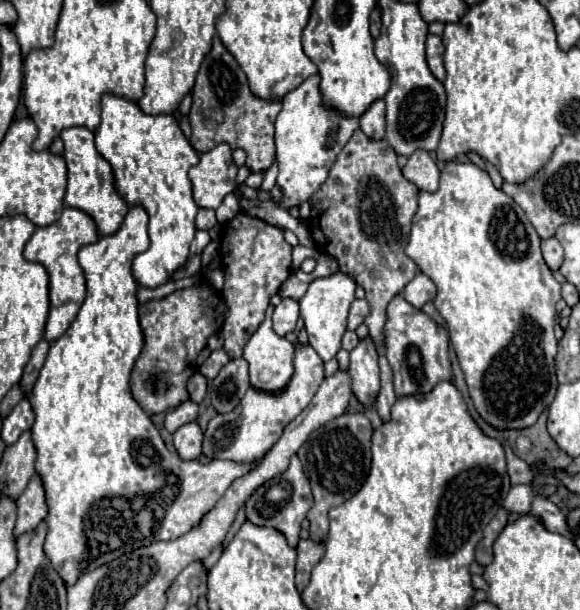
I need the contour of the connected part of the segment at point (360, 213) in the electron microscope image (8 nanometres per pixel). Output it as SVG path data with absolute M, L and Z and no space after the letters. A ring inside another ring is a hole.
M356 129L356 133L336 157L324 185L312 195L312 211L308 219L308 229L318 251L332 255L338 261L340 271L348 273L356 285L364 287L366 291L370 315L364 323L370 331L370 339L378 349L382 387L378 393L376 409L382 421L388 421L390 409L396 403L396 393L392 389L392 369L384 353L386 307L418 273L414 261L404 253L410 237L410 223L418 209L418 189L408 179L404 179L396 159L398 155L386 143L386 139L374 141Z

